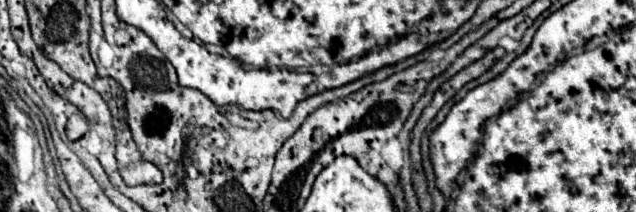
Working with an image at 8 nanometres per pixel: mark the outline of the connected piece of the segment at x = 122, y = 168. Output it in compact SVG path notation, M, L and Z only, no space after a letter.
M116 152L118 172L128 186L138 184L160 184L162 172L142 158L140 152Z

